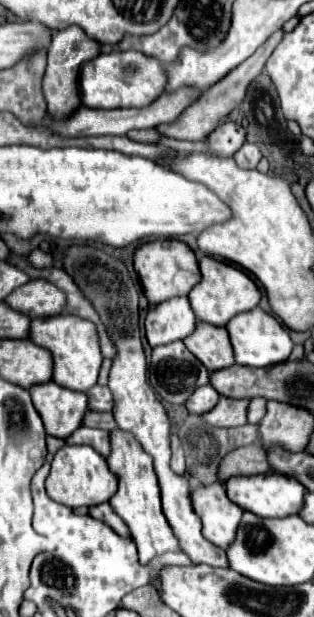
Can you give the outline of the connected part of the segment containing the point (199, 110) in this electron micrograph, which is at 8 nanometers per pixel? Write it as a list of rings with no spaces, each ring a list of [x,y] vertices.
[[[277,30],[273,36],[269,36],[269,40],[261,48],[257,48],[257,52],[253,56],[249,56],[241,66],[231,70],[223,80],[219,80],[209,90],[205,90],[197,100],[193,100],[173,124],[161,124],[161,126],[157,126],[157,130],[163,136],[171,136],[171,138],[177,138],[177,140],[205,140],[209,136],[209,132],[213,132],[231,114],[231,110],[235,110],[245,100],[247,88],[261,74],[267,58],[271,56],[275,46],[279,44],[281,36],[283,36],[283,30]]]

